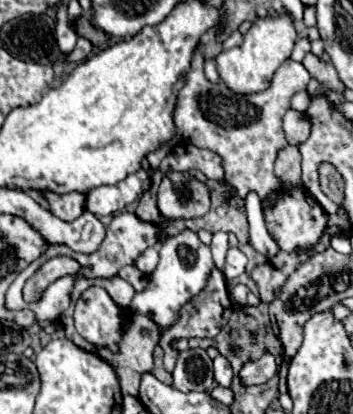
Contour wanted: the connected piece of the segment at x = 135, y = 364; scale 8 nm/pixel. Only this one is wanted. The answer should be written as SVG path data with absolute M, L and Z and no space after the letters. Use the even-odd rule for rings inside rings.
M134 313L134 315L130 317L130 321L126 323L124 331L122 331L122 337L120 337L120 341L118 341L118 351L116 351L116 353L110 351L108 347L96 349L96 353L116 369L116 373L118 373L118 377L120 377L120 387L122 387L122 393L124 393L124 395L132 395L132 397L138 395L140 375L146 373L146 371L152 371L152 353L154 353L154 347L156 347L158 341L160 341L160 335L162 335L160 327L158 327L150 317L146 317L146 315L136 315L136 313Z

